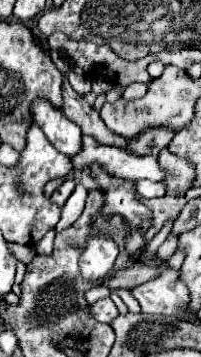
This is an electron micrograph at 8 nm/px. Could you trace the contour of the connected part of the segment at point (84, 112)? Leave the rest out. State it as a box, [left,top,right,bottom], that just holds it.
[62,74,128,148]

